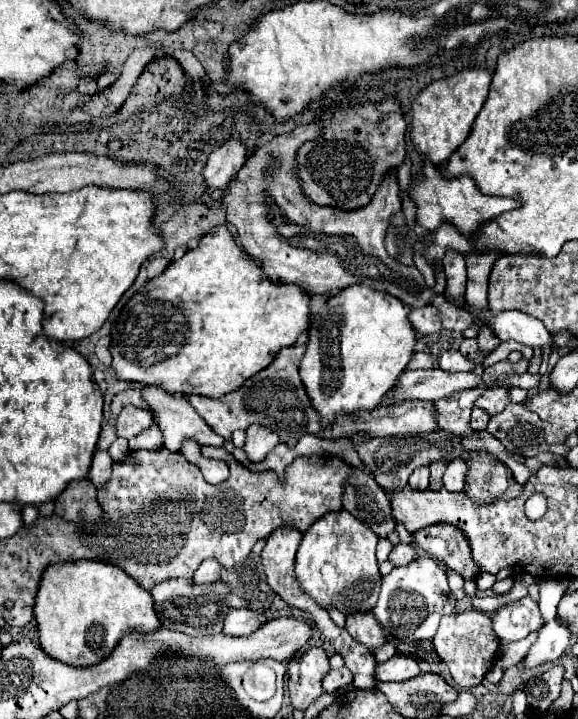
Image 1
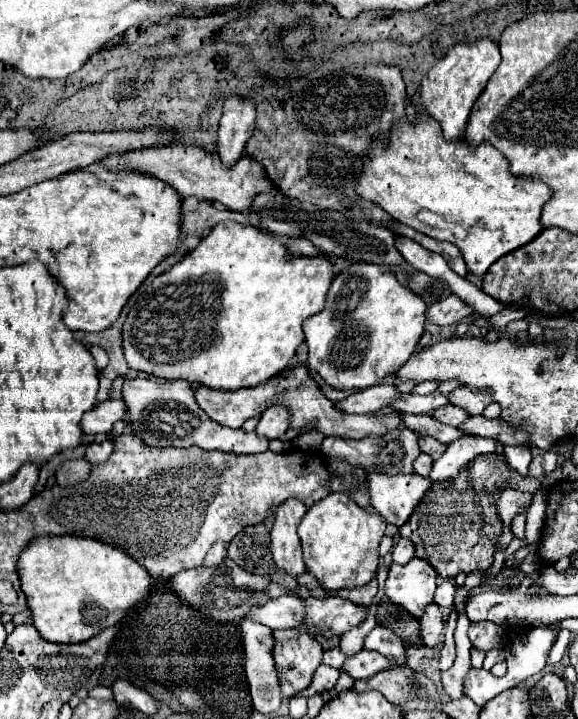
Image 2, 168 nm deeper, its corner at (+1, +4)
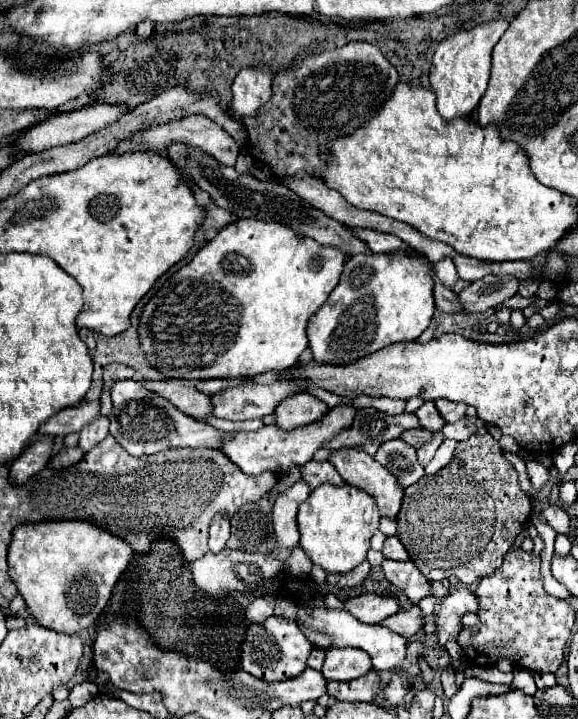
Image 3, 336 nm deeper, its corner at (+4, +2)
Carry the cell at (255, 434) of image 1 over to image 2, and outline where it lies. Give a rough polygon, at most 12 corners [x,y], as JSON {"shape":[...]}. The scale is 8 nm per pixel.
{"shape":[[281,405],[261,413],[255,433],[279,439],[289,427]]}

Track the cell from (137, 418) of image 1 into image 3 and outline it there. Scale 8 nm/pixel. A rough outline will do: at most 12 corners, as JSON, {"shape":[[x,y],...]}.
{"shape":[[98,401],[66,407],[42,423],[40,435],[82,431],[100,411]]}

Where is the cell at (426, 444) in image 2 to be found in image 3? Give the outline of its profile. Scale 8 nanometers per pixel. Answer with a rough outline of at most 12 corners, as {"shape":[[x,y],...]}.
{"shape":[[410,429],[402,439],[412,447],[422,447],[432,439],[426,429]]}

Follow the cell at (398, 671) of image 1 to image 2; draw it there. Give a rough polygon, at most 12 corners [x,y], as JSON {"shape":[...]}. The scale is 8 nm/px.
{"shape":[[361,649],[343,669],[355,679],[373,677],[393,661]]}

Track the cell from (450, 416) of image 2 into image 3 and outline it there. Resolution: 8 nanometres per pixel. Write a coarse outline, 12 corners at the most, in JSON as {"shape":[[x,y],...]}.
{"shape":[[432,401],[414,411],[424,429],[442,431],[444,419]]}

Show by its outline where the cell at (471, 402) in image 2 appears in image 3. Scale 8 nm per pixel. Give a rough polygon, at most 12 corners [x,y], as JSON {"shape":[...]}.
{"shape":[[436,399],[434,405],[446,423],[466,415],[466,403]]}

